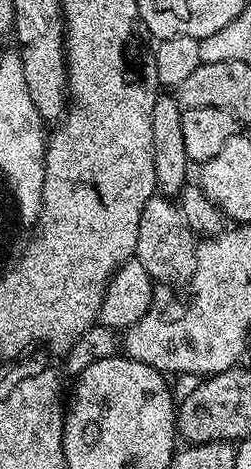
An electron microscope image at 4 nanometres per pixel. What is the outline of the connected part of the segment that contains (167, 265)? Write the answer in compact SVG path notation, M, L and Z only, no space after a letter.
M163 195L151 197L149 203L145 203L145 211L141 215L139 238L135 248L135 257L147 268L151 278L159 283L162 281L190 282L195 274L196 248L196 234L188 228L180 206Z

